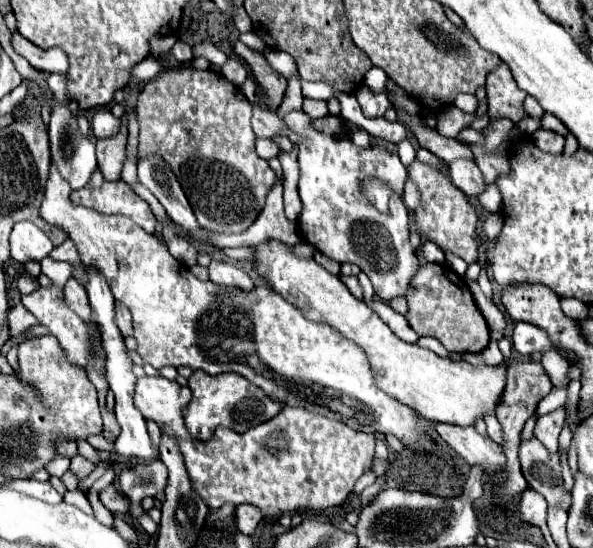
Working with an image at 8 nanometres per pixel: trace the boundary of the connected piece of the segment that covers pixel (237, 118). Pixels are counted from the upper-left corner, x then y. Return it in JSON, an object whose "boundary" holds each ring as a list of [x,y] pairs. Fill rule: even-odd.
{"boundary":[[[210,69],[164,71],[142,87],[136,103],[136,115],[140,127],[136,159],[140,161],[148,155],[160,155],[170,165],[204,229],[214,233],[242,233],[254,223],[264,207],[268,191],[276,183],[276,173],[270,169],[268,161],[256,155],[256,137],[250,127],[252,105],[236,85],[228,83],[228,79],[224,79],[218,71]]]}

